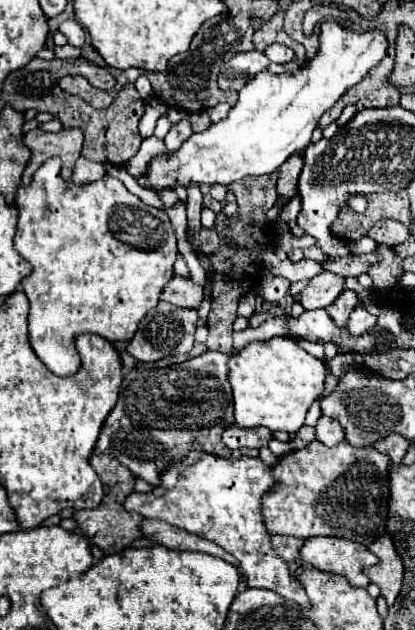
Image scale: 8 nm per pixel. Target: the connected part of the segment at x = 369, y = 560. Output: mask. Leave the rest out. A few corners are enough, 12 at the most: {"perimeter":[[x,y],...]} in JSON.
{"perimeter":[[341,537],[307,539],[307,567],[343,575],[355,587],[379,563],[365,545]]}

